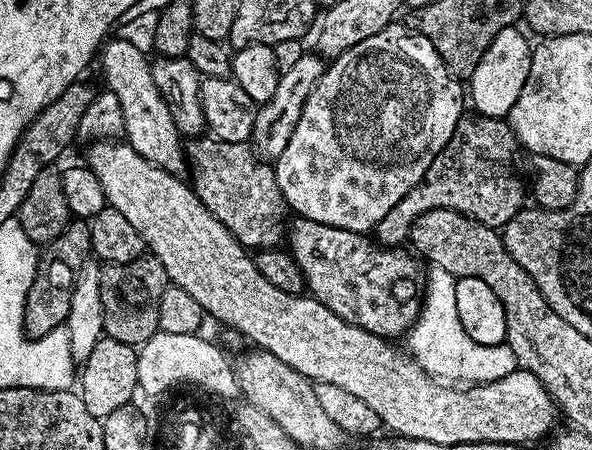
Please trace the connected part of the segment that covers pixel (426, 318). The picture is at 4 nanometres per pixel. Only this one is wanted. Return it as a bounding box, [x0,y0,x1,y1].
[406,267,517,385]

